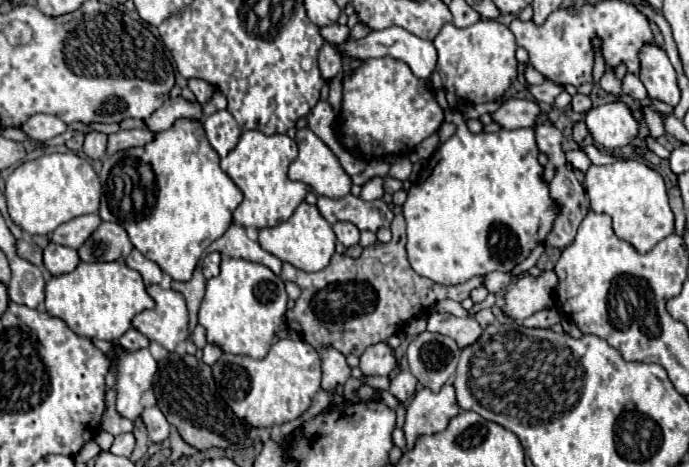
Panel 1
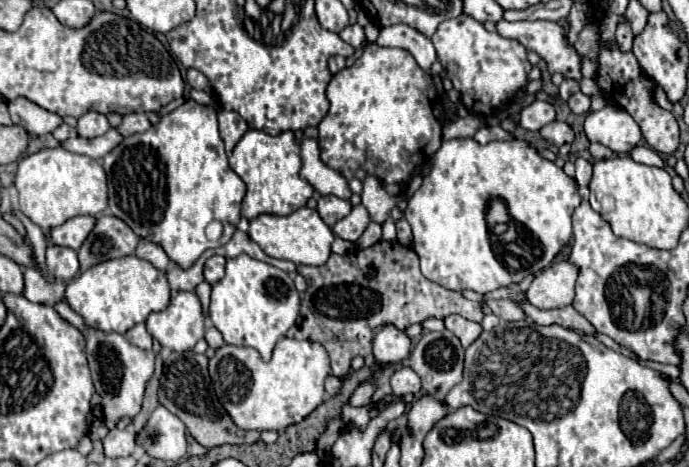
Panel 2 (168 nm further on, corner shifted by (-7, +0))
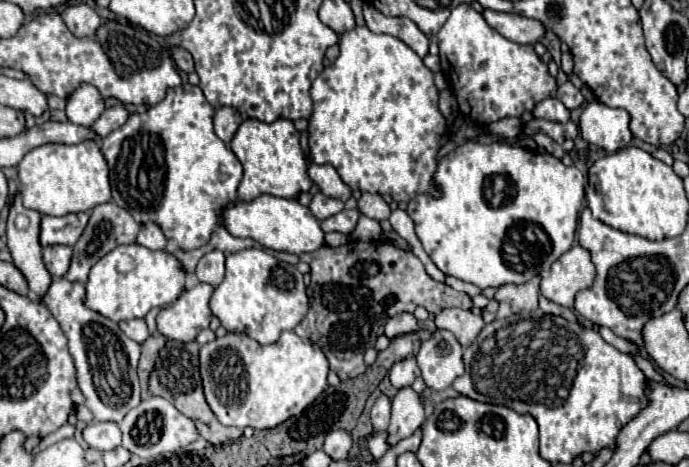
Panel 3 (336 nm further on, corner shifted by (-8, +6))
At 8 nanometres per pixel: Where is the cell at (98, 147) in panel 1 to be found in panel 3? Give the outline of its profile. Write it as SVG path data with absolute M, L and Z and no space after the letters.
M80 85L66 103L66 115L76 125L94 125L96 117L104 113L104 99L92 85Z

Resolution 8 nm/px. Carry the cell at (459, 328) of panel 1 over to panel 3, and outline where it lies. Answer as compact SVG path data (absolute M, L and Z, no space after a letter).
M444 309L442 313L436 315L436 327L452 331L456 339L462 343L462 347L466 347L478 337L480 329L484 327L484 321L474 311Z

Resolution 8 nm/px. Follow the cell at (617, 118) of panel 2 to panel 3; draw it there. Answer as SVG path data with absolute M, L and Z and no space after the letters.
M600 101L586 105L578 127L588 143L594 143L610 153L628 147L632 141L630 113L624 109L612 109Z

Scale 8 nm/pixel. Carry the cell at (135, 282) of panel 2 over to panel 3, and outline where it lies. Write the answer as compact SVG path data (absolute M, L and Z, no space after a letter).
M136 243L120 245L90 269L84 305L114 323L144 319L152 307L164 307L176 301L184 289L184 279L186 273L180 269L178 259L166 251L150 251Z

